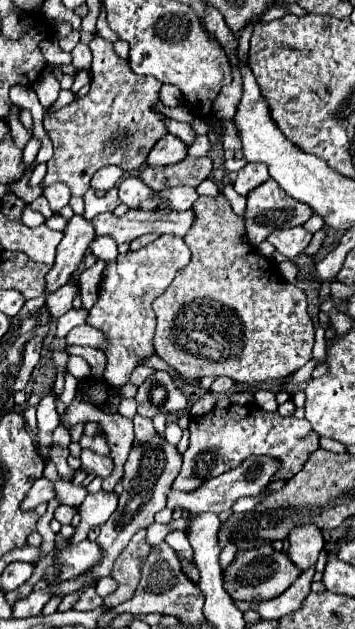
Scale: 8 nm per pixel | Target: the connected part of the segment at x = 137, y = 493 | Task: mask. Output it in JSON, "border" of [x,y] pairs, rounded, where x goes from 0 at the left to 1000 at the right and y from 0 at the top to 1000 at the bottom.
{"border":[[[437,693],[425,703],[392,709],[392,712],[369,712],[363,728],[352,734],[352,754],[346,754],[346,782],[335,789],[335,804],[330,811],[313,817],[313,824],[285,836],[285,849],[273,852],[273,865],[285,865],[285,897],[273,897],[273,903],[262,903],[262,909],[245,909],[239,916],[217,916],[217,922],[189,922],[172,925],[161,932],[144,932],[144,951],[155,948],[189,948],[234,932],[245,932],[262,922],[279,922],[290,916],[313,913],[318,893],[324,887],[352,874],[352,868],[363,865],[363,859],[375,855],[375,849],[397,839],[414,839],[431,833],[431,820],[465,808],[465,795],[470,785],[482,779],[487,760],[504,754],[510,747],[510,734],[515,725],[499,719],[493,709],[470,706],[465,700],[454,700],[448,693]]]}

